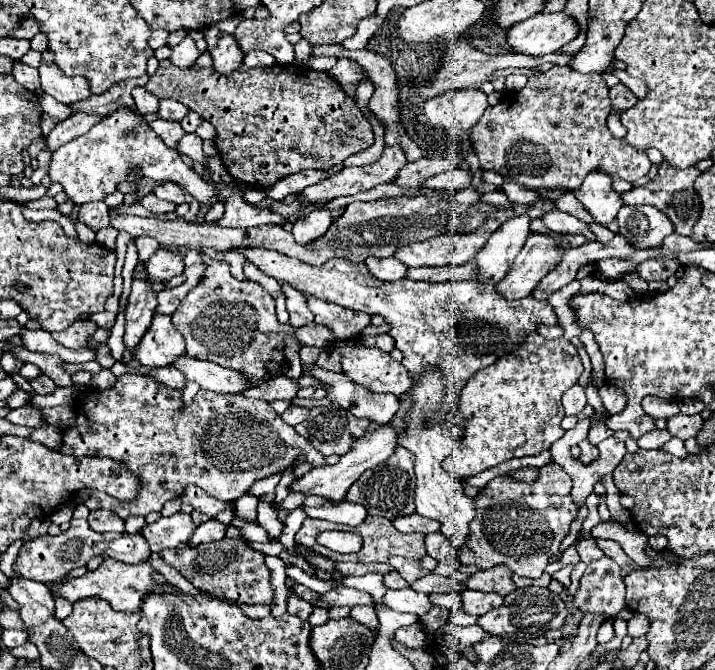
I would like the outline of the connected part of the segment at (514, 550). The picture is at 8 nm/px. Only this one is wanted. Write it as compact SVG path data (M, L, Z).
M546 465L540 481L532 485L516 485L516 481L500 481L496 477L474 499L478 517L472 521L472 545L460 553L460 563L480 569L508 565L514 573L538 579L550 557L560 555L560 543L570 531L570 523L578 515L578 505L570 497L572 479L560 465Z

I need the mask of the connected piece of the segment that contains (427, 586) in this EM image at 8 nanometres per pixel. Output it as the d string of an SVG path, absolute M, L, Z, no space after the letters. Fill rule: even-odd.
M428 573L428 575L420 577L420 579L414 581L410 587L416 589L416 591L422 591L422 593L426 593L426 595L430 595L430 593L450 591L448 579L446 579L446 577L440 577L440 575L434 575L434 573Z

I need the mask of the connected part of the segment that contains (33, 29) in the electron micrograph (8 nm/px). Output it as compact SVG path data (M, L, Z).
M24 21L24 25L20 25L20 29L16 29L16 33L10 33L10 37L32 39L36 33L40 33L40 27L36 25L36 21Z

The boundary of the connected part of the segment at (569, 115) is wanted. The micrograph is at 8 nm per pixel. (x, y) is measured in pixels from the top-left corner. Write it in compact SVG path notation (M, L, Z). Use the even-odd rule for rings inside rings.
M552 67L540 77L530 77L524 89L504 93L496 107L488 107L472 127L470 139L484 171L496 171L532 191L552 187L572 191L596 169L634 183L650 171L652 161L608 131L608 115L610 97L602 75L588 77L568 67Z

